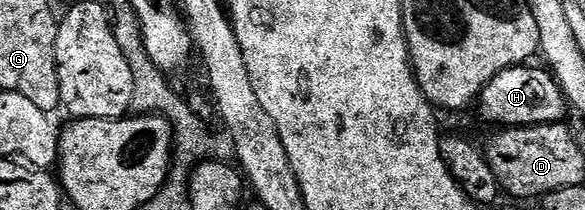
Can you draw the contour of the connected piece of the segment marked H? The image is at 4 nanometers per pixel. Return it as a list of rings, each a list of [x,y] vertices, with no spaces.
[[[534,64],[509,66],[504,72],[492,76],[490,83],[478,95],[476,110],[486,122],[495,122],[498,128],[516,126],[547,126],[562,122],[568,114],[566,97],[562,94],[554,75],[549,69],[537,70]]]

